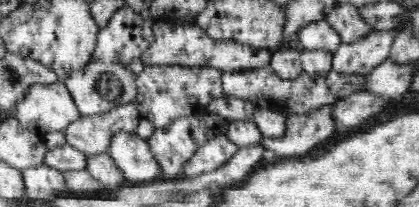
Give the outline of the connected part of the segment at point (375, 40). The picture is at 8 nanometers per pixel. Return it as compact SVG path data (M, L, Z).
M375 31L354 43L342 43L333 53L331 69L341 74L368 74L377 65L389 61L391 45L398 39L401 39L401 34L398 31Z

